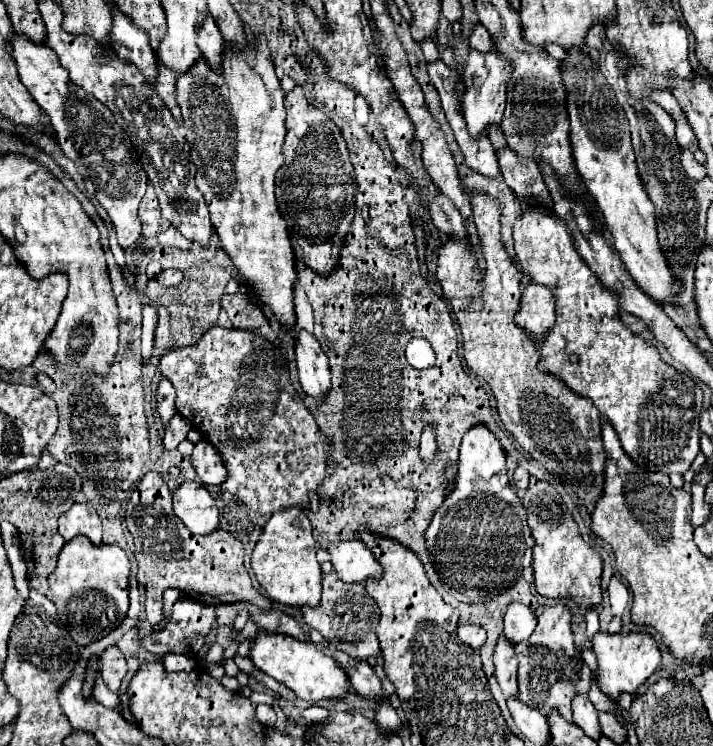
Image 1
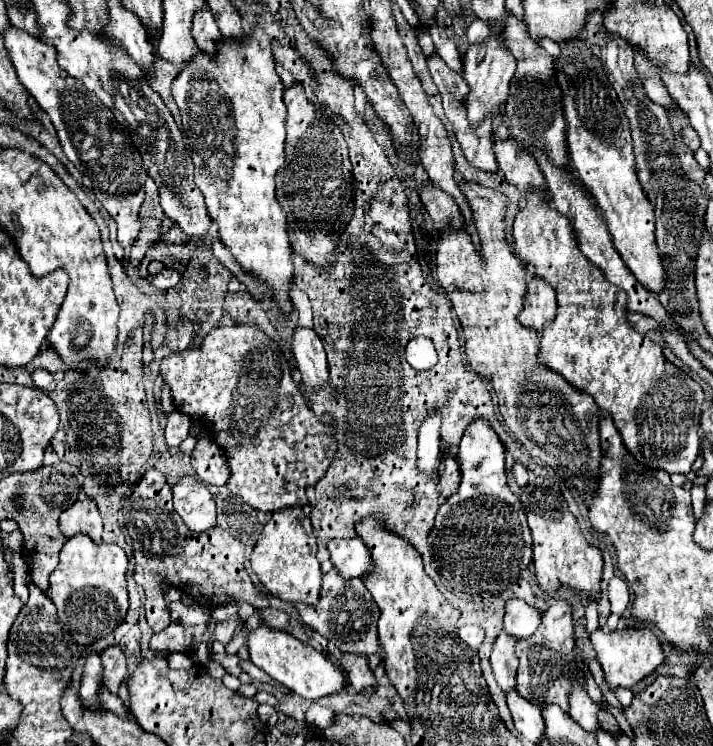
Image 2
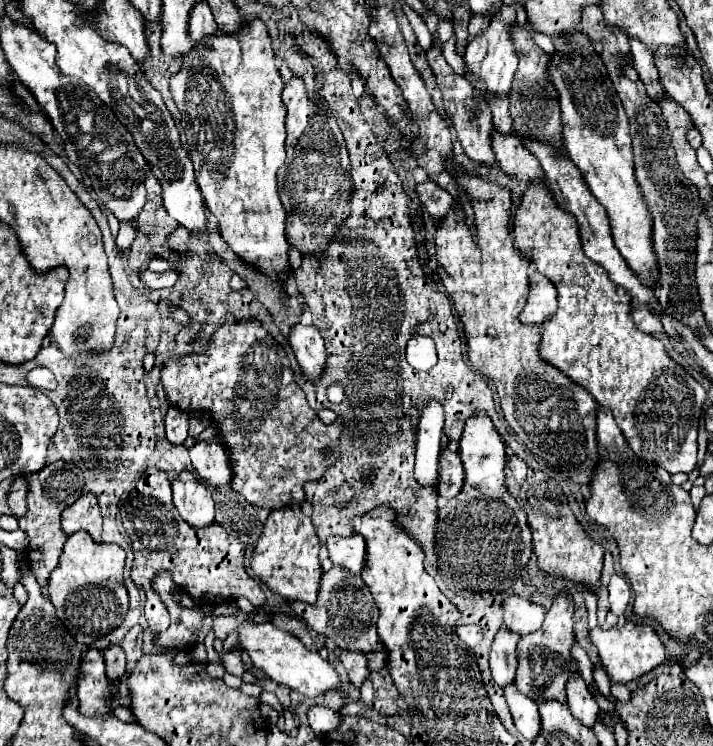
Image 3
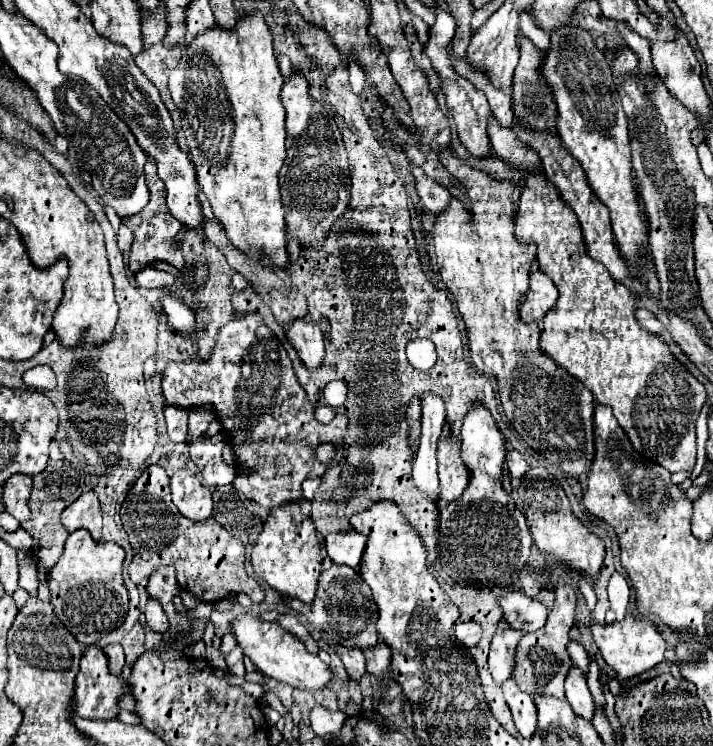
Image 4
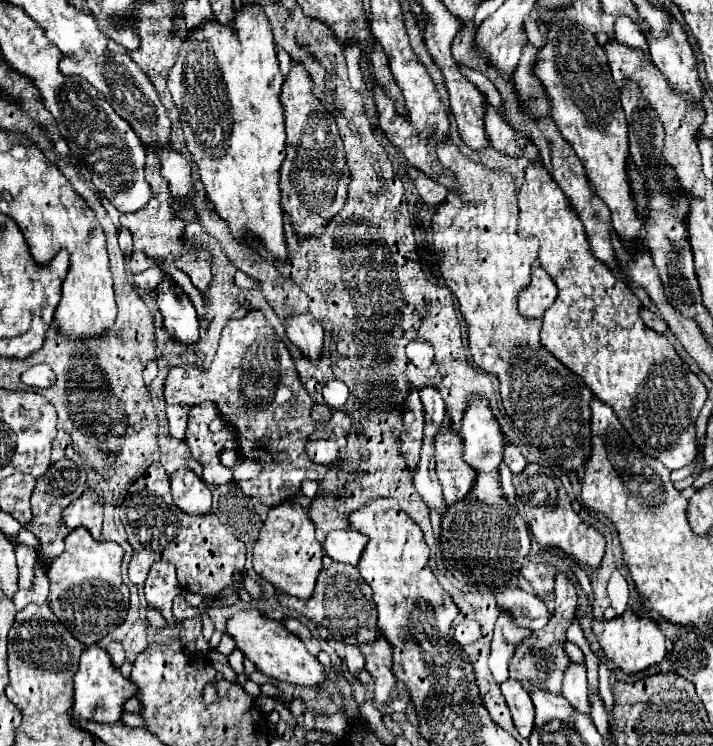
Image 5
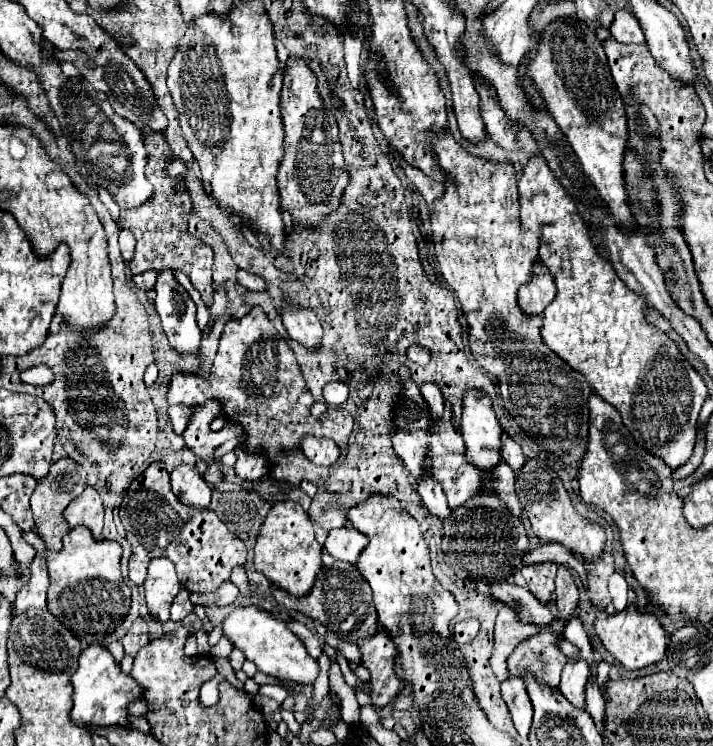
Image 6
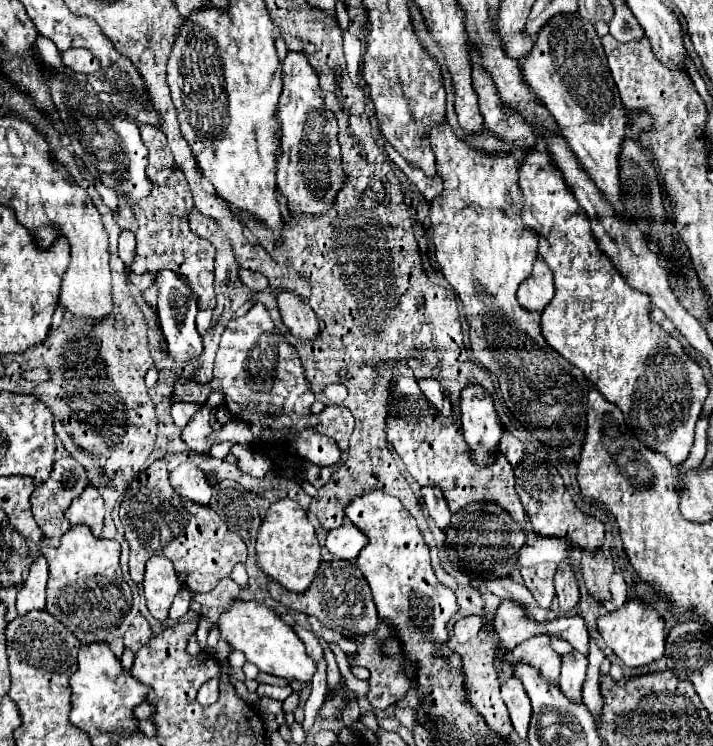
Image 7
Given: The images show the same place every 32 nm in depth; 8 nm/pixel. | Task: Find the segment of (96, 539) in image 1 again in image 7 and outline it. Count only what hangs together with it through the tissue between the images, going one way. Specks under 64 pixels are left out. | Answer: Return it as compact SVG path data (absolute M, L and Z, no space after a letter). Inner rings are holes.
M88 484L86 490L72 501L64 515L72 526L86 524L90 526L94 536L100 536L104 520L104 500L98 490Z

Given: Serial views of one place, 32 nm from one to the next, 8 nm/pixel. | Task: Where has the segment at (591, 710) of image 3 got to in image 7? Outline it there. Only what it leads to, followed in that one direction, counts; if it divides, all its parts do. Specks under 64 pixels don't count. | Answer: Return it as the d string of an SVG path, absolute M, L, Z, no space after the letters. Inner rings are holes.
M570 652L564 654L564 664L562 664L562 672L560 672L560 688L562 692L572 698L572 700L580 700L580 688L586 676L586 658L580 652Z

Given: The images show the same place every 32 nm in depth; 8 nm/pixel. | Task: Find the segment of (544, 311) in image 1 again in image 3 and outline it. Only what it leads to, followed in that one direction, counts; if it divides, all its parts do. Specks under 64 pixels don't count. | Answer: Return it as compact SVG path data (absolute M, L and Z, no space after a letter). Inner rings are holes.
M540 272L530 274L530 292L524 310L520 312L520 322L524 324L540 324L550 314L556 312L556 288L554 284L542 276Z

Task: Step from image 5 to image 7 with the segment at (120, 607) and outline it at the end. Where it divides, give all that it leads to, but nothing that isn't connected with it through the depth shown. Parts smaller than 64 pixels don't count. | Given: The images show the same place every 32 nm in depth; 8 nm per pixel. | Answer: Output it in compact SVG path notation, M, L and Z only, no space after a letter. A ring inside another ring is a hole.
M72 526L60 540L60 548L46 550L50 578L46 586L46 612L56 616L82 644L104 642L132 608L122 570L120 544L94 538L88 526Z

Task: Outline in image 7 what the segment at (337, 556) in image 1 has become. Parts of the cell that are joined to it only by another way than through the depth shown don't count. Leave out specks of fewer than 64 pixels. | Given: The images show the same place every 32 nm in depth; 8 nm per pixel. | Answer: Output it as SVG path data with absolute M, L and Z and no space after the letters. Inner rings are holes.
M346 520L340 528L334 528L334 530L328 532L324 546L334 556L338 556L342 560L352 560L354 562L358 552L366 546L366 536L350 520Z

